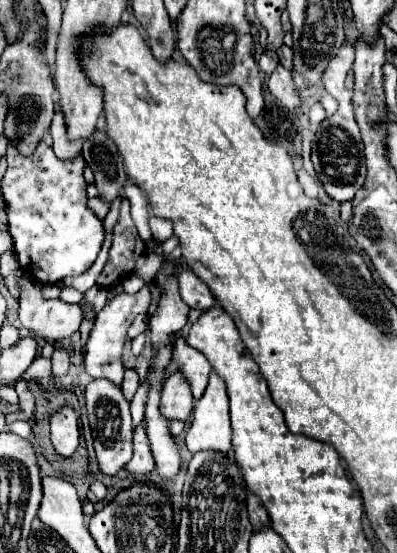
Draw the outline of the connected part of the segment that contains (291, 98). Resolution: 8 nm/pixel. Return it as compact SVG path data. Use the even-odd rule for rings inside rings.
M281 64L275 68L275 72L271 74L269 82L267 82L269 90L289 108L297 108L301 106L301 96L297 94L297 90L293 88L293 82L291 82L291 72L287 68L283 68Z

